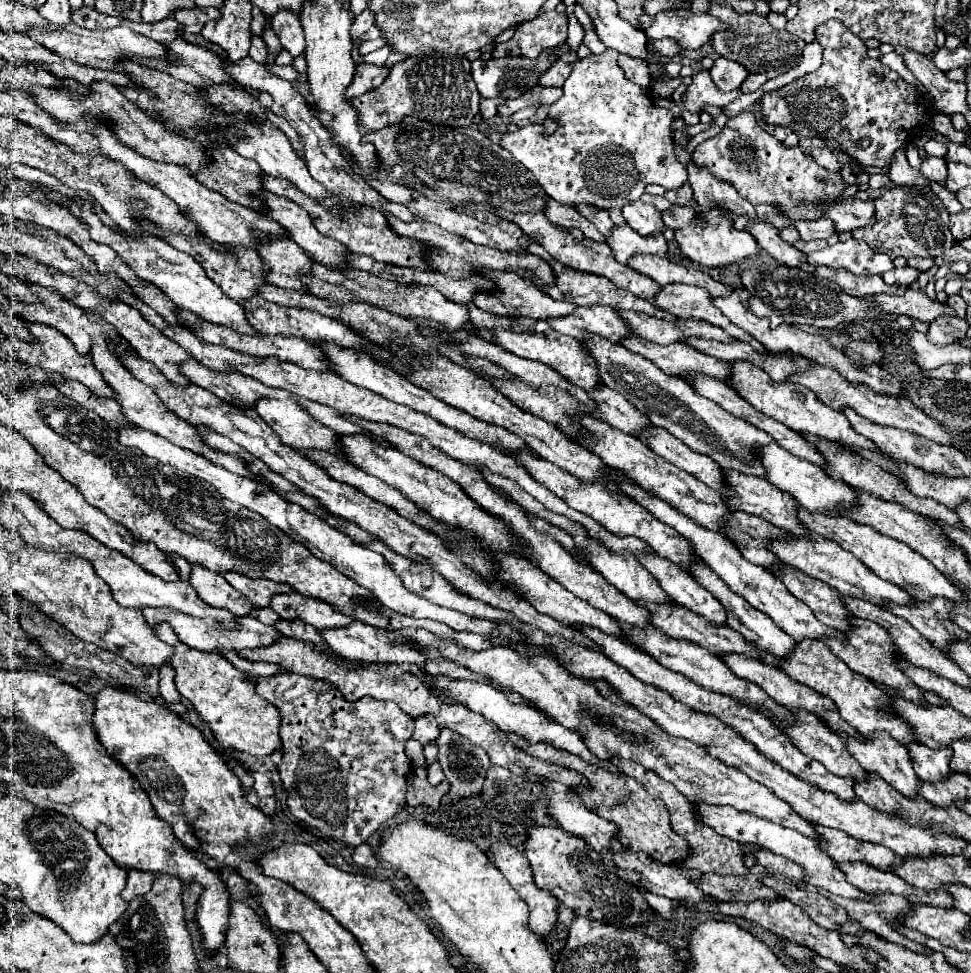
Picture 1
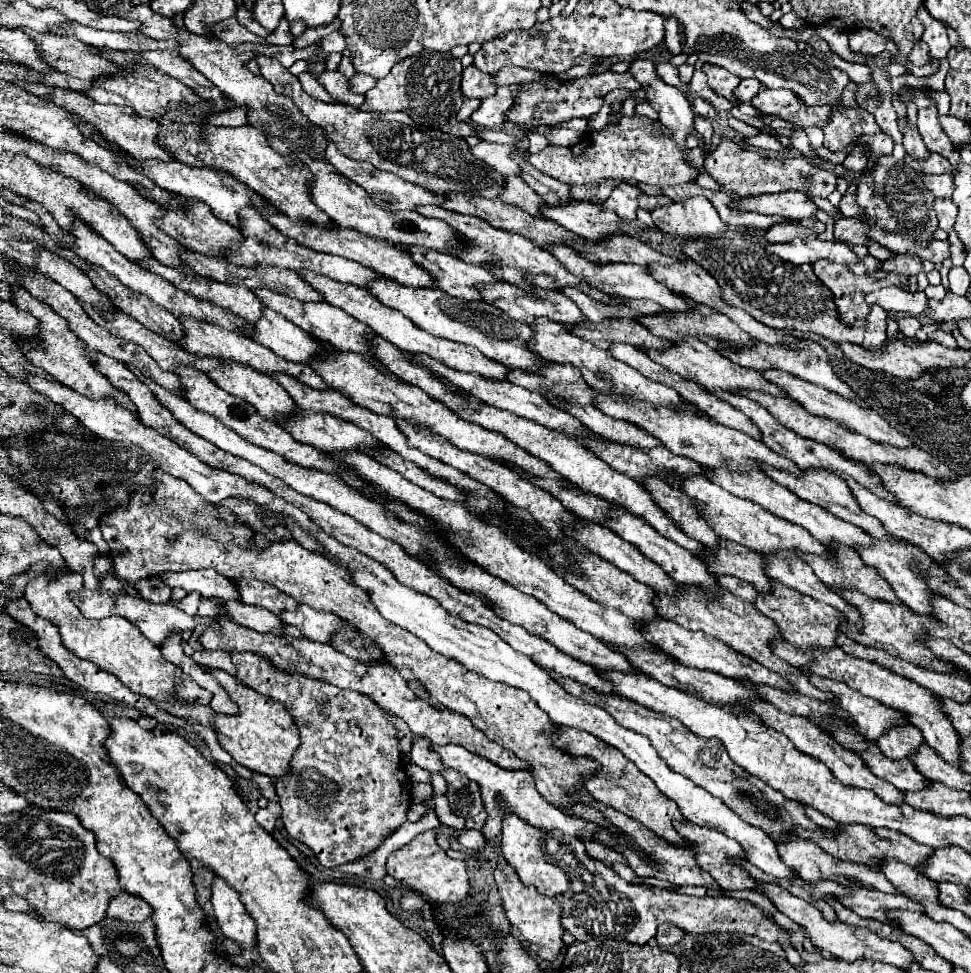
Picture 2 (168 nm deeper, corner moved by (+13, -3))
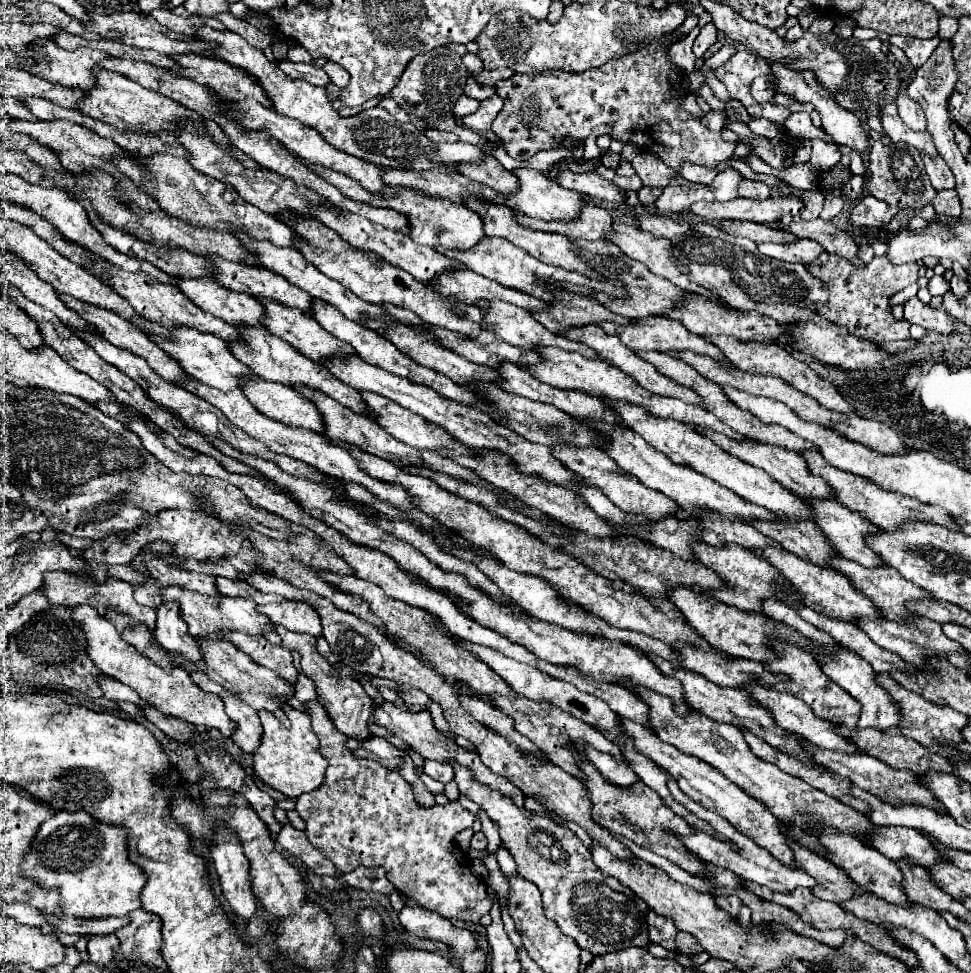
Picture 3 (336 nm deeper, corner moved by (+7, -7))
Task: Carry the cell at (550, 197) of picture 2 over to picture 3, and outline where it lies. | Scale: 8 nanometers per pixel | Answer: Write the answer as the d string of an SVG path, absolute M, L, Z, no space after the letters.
M440 46L440 48L434 48L432 52L414 56L414 60L410 60L398 86L392 90L392 98L408 114L426 120L430 128L448 130L448 132L454 132L460 140L464 140L468 144L484 146L488 142L486 138L478 136L476 132L472 132L464 126L456 126L454 116L452 116L452 106L464 94L462 88L464 88L466 80L468 80L468 74L466 74L466 66L462 64L462 58L456 52L452 52L450 48Z

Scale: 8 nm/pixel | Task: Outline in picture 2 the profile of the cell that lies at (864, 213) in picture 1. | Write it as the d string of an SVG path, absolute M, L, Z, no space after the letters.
M780 192L780 194L762 194L748 196L740 202L732 202L732 208L758 212L758 214L778 214L798 222L814 222L818 206L802 192Z

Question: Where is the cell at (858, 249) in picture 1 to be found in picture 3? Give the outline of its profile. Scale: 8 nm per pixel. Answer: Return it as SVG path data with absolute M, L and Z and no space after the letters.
M794 240L788 244L772 244L772 242L760 242L756 244L760 254L782 260L782 262L798 262L798 264L810 264L812 260L822 254L822 246L814 240Z

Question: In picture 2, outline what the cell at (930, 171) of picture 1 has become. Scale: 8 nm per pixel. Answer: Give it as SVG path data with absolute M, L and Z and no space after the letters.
M910 126L904 130L904 148L906 148L906 154L912 156L914 160L926 160L926 156L930 156L920 132Z

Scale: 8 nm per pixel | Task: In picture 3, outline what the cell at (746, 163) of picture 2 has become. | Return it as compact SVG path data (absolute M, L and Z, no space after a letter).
M736 170L718 172L716 180L710 184L714 190L714 198L718 202L728 202L728 200L736 198L738 196L738 182L740 182L740 174Z

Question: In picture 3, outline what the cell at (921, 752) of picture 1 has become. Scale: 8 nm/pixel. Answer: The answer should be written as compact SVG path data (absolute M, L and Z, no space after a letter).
M764 598L762 600L762 614L766 618L776 620L776 622L784 622L792 630L800 632L800 636L804 636L808 642L812 642L812 656L818 660L822 672L832 682L836 682L840 688L844 688L854 700L860 702L860 706L862 706L862 714L860 714L860 720L858 720L860 726L876 726L880 730L888 728L888 726L898 726L898 722L900 722L900 708L898 708L898 704L894 704L890 700L890 696L888 696L888 692L884 688L874 684L874 670L872 670L872 666L864 658L856 656L856 652L852 652L850 648L844 648L842 644L836 644L832 638L826 636L826 632L814 628L806 620L800 620L800 616L794 610L790 610L784 602L780 602L776 598Z

